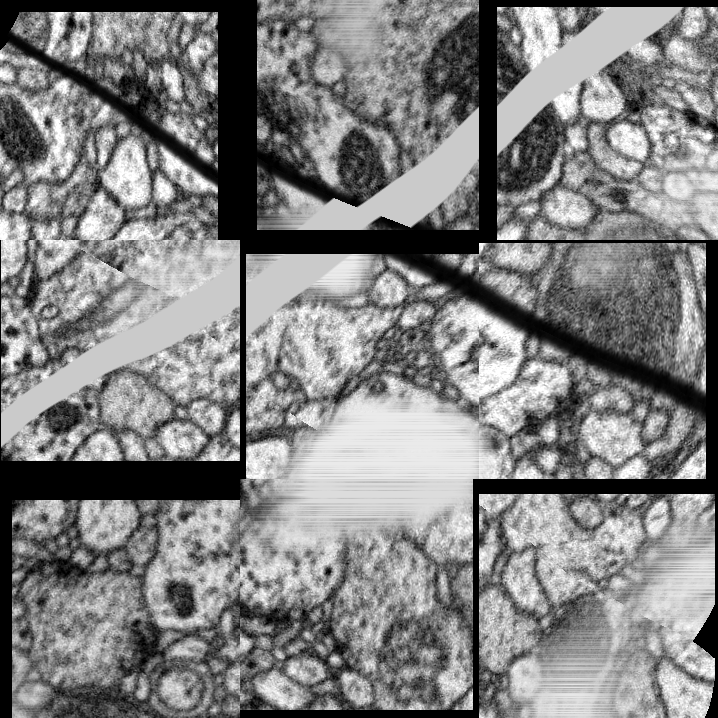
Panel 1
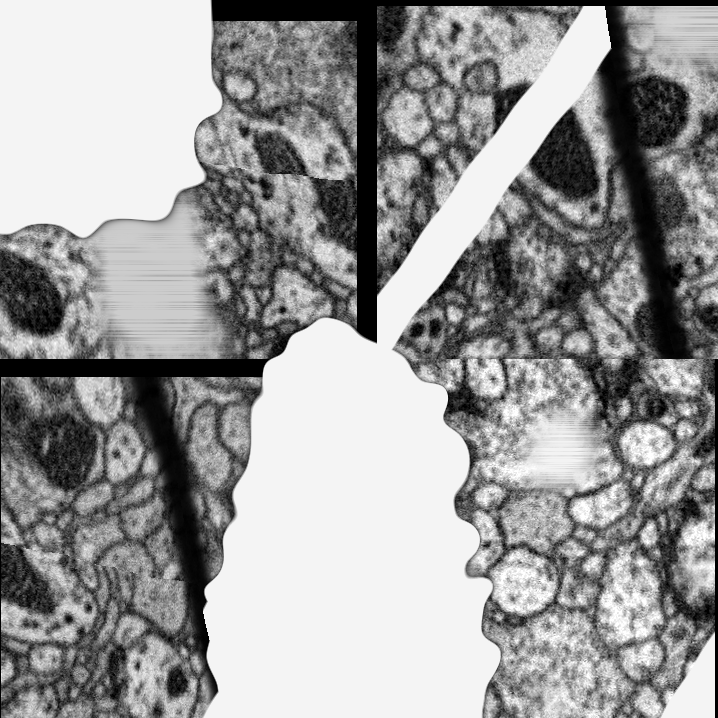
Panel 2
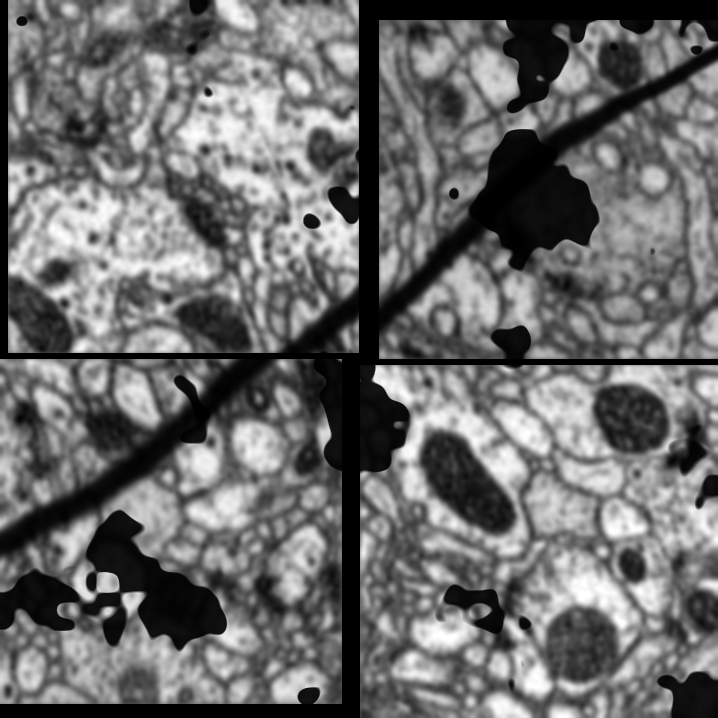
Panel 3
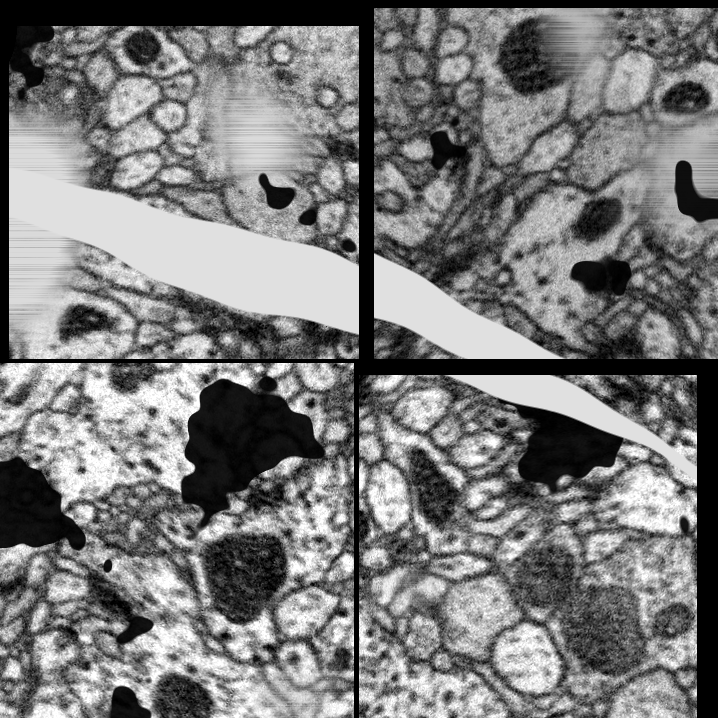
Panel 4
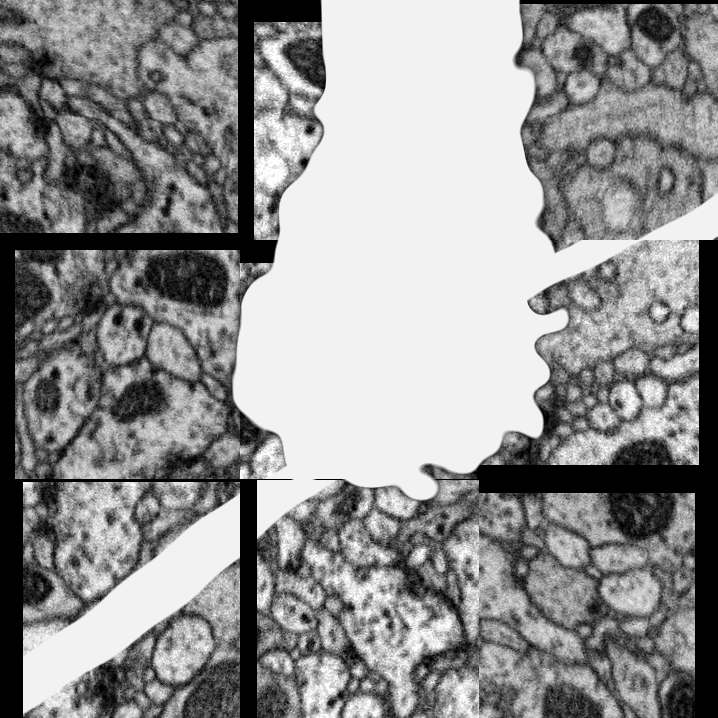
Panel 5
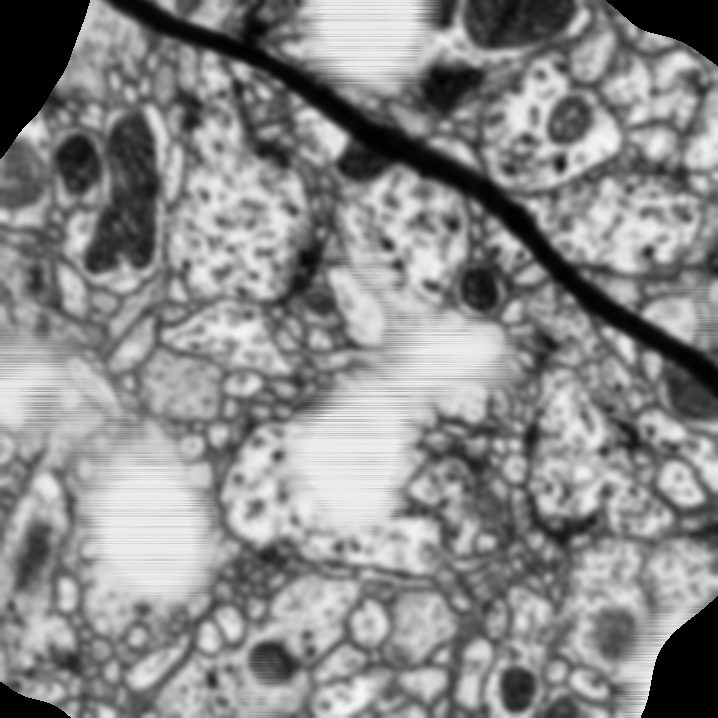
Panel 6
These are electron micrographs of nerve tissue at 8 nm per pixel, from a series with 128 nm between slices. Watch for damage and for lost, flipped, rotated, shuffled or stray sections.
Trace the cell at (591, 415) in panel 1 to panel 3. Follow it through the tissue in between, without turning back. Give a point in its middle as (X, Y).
(615, 334)

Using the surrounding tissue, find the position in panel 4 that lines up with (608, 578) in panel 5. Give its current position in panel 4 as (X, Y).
(607, 96)

